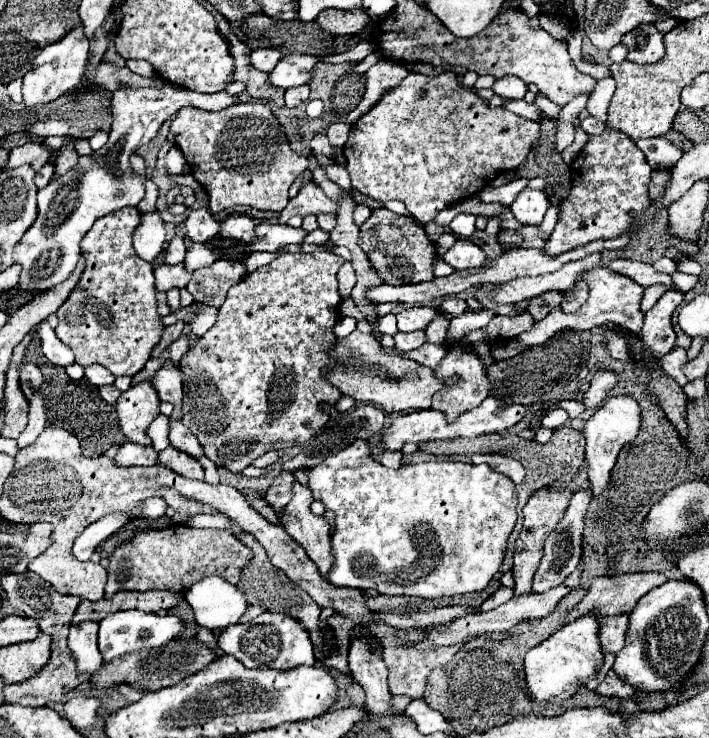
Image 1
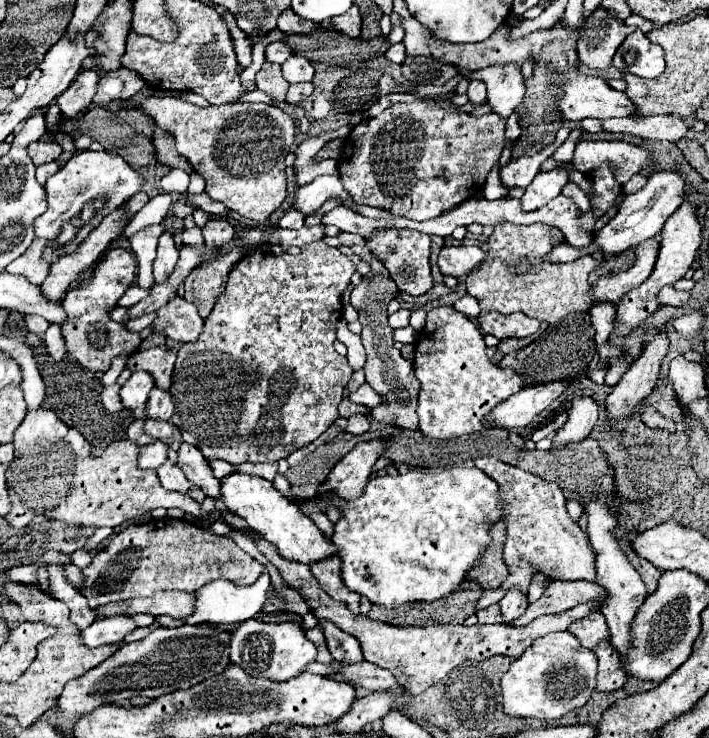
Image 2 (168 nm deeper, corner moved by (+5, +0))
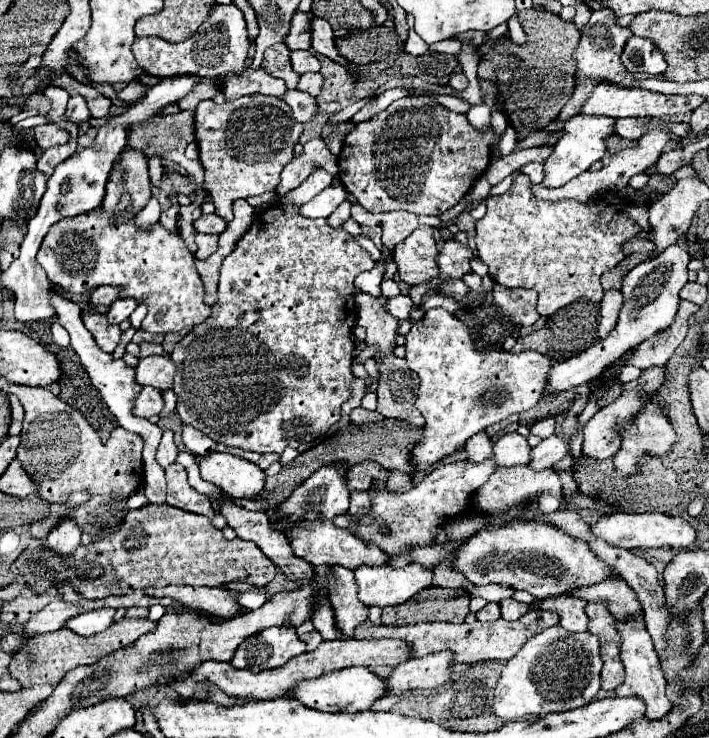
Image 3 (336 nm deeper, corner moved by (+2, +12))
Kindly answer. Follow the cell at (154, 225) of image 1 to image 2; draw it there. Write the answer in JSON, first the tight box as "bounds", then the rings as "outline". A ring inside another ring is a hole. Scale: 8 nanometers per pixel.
{"bounds":[125,194,173,238],"outline":[[[157,194],[155,198],[151,198],[137,214],[135,218],[129,222],[127,230],[125,230],[125,236],[129,238],[131,234],[135,234],[137,230],[145,228],[145,226],[151,226],[151,224],[161,224],[171,208],[173,200],[169,194]]]}

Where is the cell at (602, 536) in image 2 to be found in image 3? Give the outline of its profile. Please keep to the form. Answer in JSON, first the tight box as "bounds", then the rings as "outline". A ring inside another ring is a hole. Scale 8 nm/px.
{"bounds":[616,612,672,720],"outline":[[[638,612],[638,616],[630,616],[630,620],[618,620],[616,622],[618,634],[622,638],[622,664],[624,664],[624,682],[616,688],[616,696],[638,696],[646,704],[646,718],[658,720],[666,716],[672,708],[670,698],[666,696],[666,680],[660,668],[658,654],[654,650],[654,644],[650,640],[650,634],[646,632],[644,614]]]}

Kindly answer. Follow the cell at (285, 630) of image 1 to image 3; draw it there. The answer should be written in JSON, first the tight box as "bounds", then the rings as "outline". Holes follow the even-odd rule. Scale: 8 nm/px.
{"bounds":[230,624,306,672],"outline":[[[282,624],[266,628],[258,632],[258,636],[248,636],[230,662],[234,668],[262,672],[284,666],[290,658],[302,652],[306,652],[306,644],[296,634],[296,628],[292,624]]]}

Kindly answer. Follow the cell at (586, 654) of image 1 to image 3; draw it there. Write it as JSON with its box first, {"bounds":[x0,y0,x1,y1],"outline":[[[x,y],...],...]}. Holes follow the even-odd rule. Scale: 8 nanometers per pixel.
{"bounds":[494,624,600,722],"outline":[[[560,624],[550,626],[532,636],[520,652],[506,662],[494,690],[494,712],[506,722],[514,722],[528,714],[540,716],[580,708],[592,702],[600,690],[600,670],[600,644],[594,634],[576,634]]]}

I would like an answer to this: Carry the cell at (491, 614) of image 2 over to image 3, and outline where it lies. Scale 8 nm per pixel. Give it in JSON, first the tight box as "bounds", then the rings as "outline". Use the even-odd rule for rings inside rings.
{"bounds":[476,602,500,622],"outline":[[[488,602],[482,610],[476,612],[476,618],[482,620],[482,622],[490,622],[490,620],[496,620],[500,618],[500,606],[496,602]]]}

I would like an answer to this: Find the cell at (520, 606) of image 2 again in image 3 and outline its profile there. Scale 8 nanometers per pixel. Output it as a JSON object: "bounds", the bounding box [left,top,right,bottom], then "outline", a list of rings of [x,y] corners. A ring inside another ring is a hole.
{"bounds":[500,598,530,620],"outline":[[[514,598],[502,600],[502,602],[500,602],[500,608],[502,608],[502,618],[504,618],[504,620],[518,620],[520,616],[524,616],[524,614],[530,610],[528,604],[518,602],[518,600],[514,600]]]}

